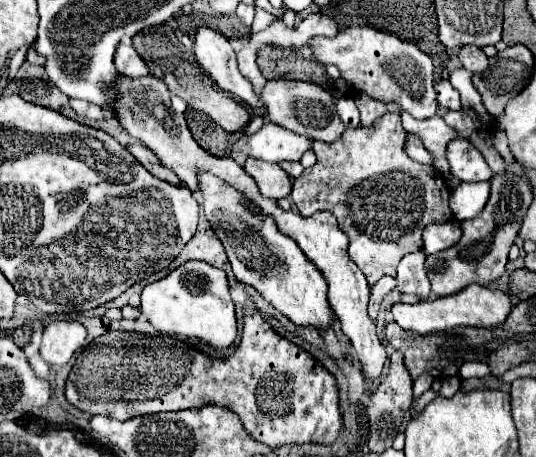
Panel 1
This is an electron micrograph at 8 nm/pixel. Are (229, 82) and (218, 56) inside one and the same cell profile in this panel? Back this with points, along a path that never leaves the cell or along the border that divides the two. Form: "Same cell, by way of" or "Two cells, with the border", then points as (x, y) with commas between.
Same cell, by way of (221, 70)

